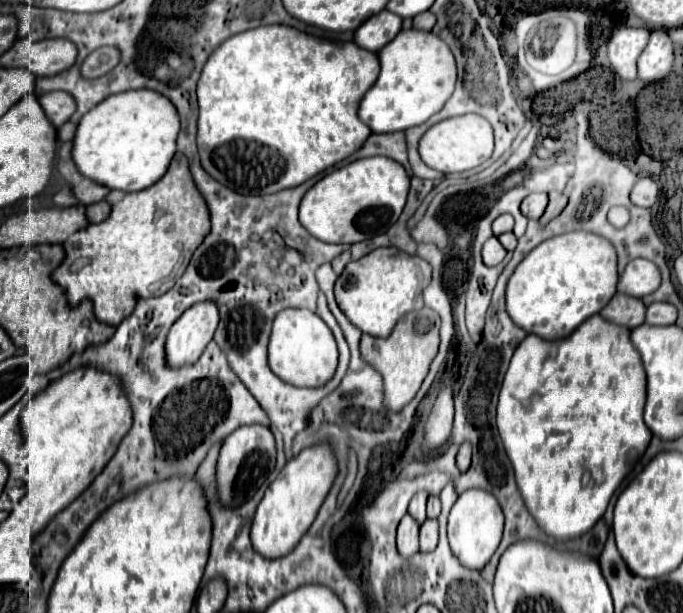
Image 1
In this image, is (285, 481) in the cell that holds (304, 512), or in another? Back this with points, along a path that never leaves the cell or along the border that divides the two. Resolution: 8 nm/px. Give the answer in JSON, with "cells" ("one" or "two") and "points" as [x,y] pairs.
{"cells":"one","points":[[283,505]]}

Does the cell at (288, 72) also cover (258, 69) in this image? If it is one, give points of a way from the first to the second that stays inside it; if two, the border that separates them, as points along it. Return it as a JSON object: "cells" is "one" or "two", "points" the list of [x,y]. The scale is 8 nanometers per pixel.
{"cells":"one","points":[[272,72]]}

